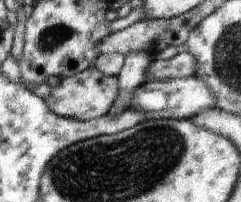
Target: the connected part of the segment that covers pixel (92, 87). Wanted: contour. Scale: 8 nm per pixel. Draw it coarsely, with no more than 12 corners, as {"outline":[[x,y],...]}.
{"outline":[[94,64],[60,78],[44,99],[81,121],[108,113],[117,77]]}

